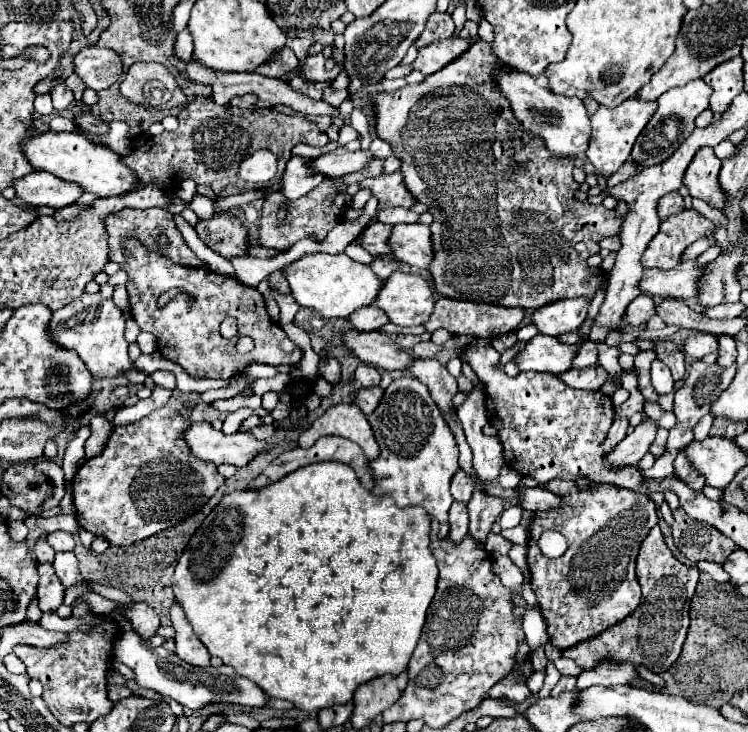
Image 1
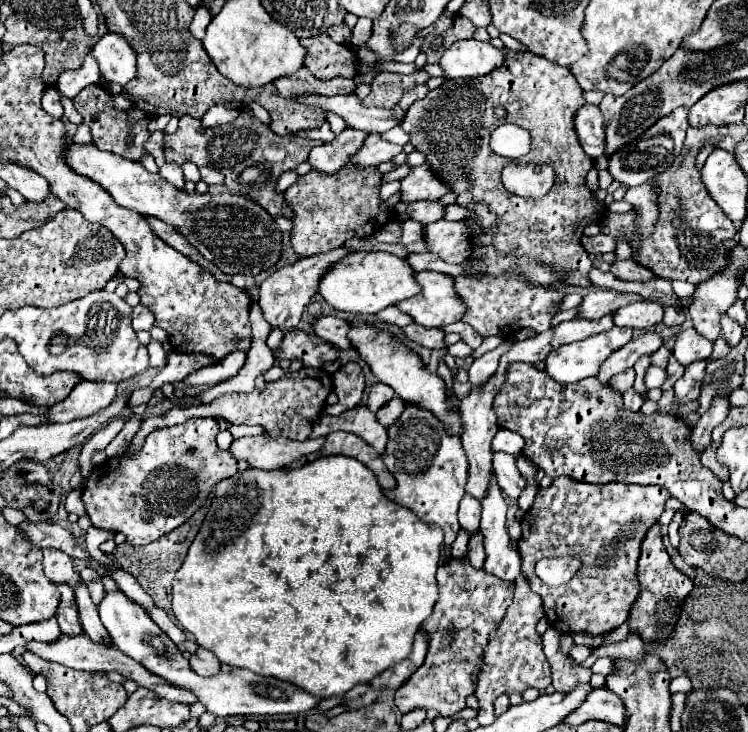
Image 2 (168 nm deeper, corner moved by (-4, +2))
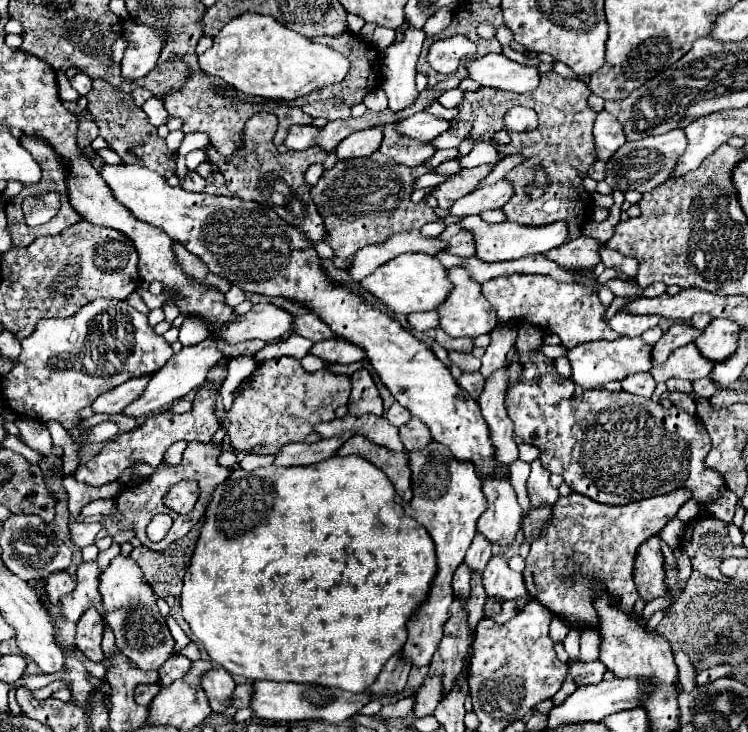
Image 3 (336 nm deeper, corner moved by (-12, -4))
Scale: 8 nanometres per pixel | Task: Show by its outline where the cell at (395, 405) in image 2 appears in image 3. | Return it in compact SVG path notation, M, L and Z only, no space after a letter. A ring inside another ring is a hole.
M416 416L410 418L406 426L400 426L400 440L404 442L406 450L420 450L420 446L426 446L430 440L430 430L420 422Z

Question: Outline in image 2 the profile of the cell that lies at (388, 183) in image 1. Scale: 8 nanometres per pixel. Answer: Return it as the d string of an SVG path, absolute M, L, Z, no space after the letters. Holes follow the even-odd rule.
M416 166L406 178L402 178L400 192L402 202L416 202L416 200L438 200L444 194L448 194L450 188L442 180L436 180L436 176L428 172L428 168Z

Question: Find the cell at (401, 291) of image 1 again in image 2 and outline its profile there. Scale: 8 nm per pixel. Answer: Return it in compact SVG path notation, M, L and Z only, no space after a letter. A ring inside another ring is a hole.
M426 270L418 272L416 280L420 282L422 292L398 304L398 308L408 312L414 322L426 328L440 328L464 318L466 304L460 300L460 296L456 296L452 276Z

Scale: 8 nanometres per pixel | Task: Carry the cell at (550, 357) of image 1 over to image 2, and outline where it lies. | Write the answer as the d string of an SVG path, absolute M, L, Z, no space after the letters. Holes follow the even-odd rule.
M614 326L612 330L608 332L600 332L592 338L586 338L582 342L576 342L576 344L564 344L564 348L558 348L554 350L548 358L546 358L546 372L560 384L574 384L574 382L580 382L584 378L590 378L590 376L598 376L598 370L600 370L600 364L616 350L620 350L624 344L628 344L628 340L634 338L634 330L632 328L618 328Z

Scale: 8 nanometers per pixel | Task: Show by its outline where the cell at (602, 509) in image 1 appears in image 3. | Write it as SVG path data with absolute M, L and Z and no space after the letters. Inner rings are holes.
M674 490L664 496L652 496L624 506L602 504L578 492L572 492L566 498L560 496L552 506L552 520L532 542L526 556L524 582L528 594L572 628L598 628L592 584L602 584L616 600L616 606L630 614L640 598L632 576L636 550L650 536L656 536L686 500L690 500L688 490ZM568 574L576 574L574 586L560 582L560 578Z

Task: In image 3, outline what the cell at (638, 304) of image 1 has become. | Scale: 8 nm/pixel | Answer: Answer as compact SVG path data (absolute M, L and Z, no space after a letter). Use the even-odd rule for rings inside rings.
M616 314L608 324L612 326L612 330L620 336L626 338L634 338L640 336L644 330L658 326L660 316L634 316L634 314Z

